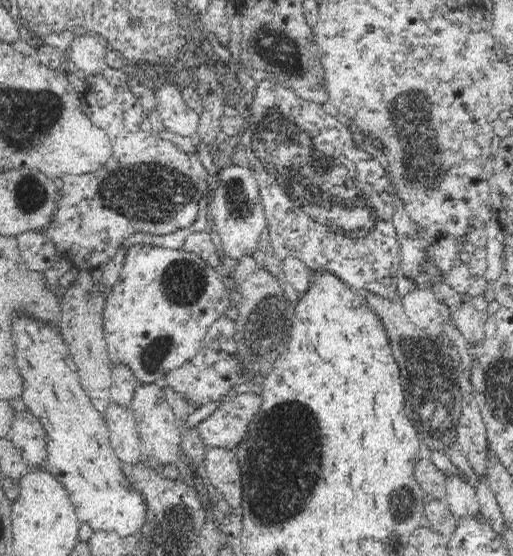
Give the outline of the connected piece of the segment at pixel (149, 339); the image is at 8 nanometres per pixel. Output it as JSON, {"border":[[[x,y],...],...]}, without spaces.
{"border":[[[146,238],[134,239],[126,245],[120,276],[104,293],[103,331],[110,362],[125,364],[143,384],[163,379],[170,370],[191,361],[202,348],[208,329],[228,310],[231,300],[230,291],[216,269],[198,254],[184,248],[175,250],[152,246]]]}

